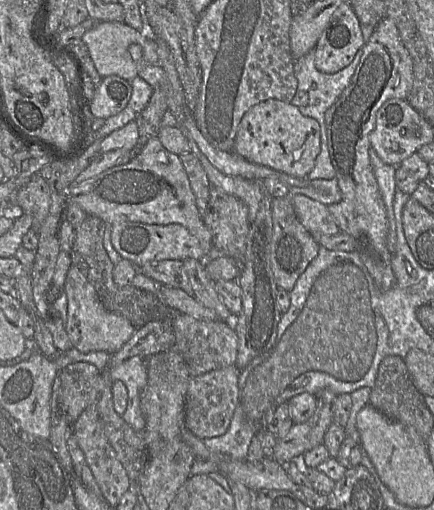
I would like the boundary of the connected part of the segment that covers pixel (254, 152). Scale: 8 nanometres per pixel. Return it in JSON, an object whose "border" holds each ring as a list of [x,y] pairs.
{"border":[[[268,99],[244,114],[233,150],[250,162],[296,178],[307,178],[321,150],[320,125],[315,119],[302,115],[292,103]]]}

